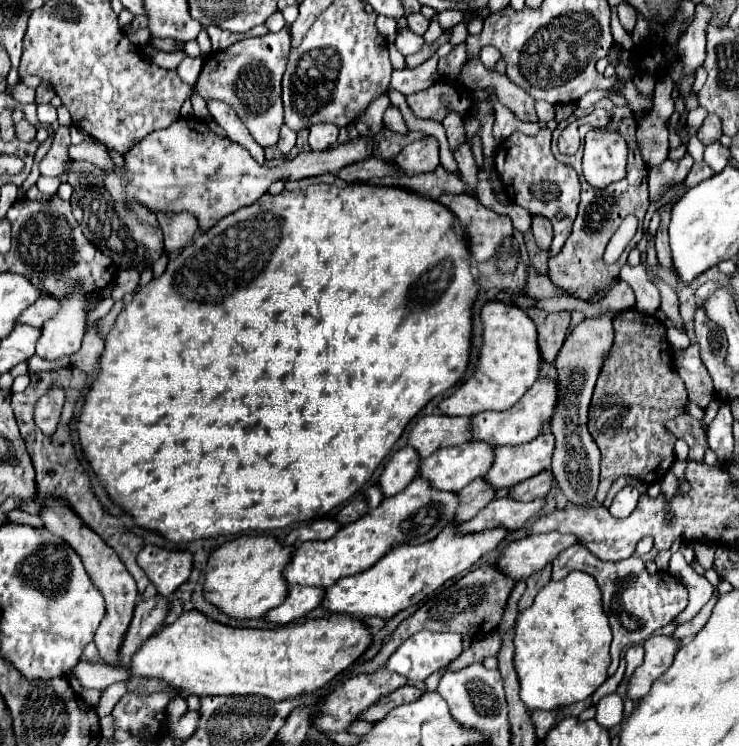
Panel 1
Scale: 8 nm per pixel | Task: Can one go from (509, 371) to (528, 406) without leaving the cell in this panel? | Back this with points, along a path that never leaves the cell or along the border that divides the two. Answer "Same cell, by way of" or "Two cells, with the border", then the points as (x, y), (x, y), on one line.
Two cells, with the border (486, 411), (501, 412), (510, 410), (511, 407), (515, 406), (515, 403), (519, 402), (519, 399), (523, 398), (523, 395), (527, 393), (538, 379)

